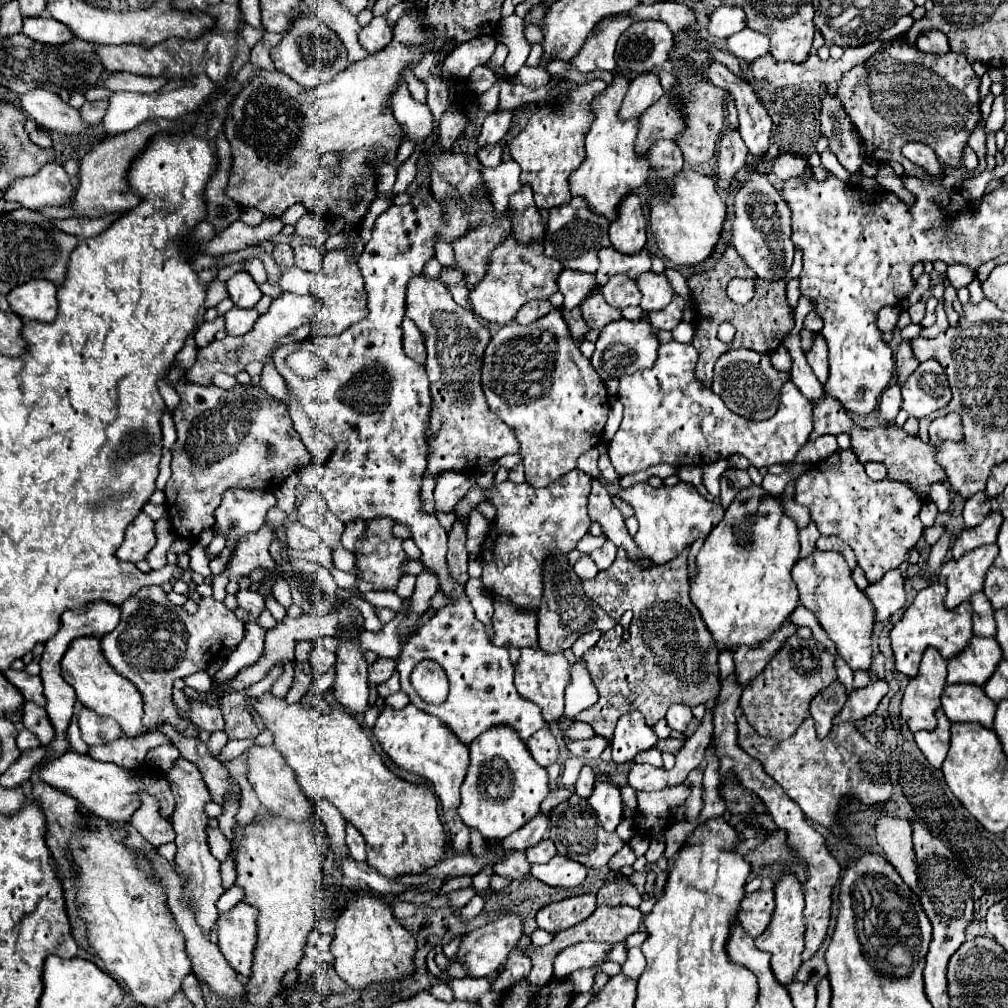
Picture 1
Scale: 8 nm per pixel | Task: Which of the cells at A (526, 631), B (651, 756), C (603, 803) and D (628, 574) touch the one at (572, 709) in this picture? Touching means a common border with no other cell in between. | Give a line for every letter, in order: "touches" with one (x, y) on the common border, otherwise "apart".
A: apart
B: apart
C: apart
D: touches (594, 687)

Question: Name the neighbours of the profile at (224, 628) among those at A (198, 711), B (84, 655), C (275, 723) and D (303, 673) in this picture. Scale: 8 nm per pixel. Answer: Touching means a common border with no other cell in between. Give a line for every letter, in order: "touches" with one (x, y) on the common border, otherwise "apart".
A: touches (191, 722)
B: touches (127, 680)
C: apart
D: apart

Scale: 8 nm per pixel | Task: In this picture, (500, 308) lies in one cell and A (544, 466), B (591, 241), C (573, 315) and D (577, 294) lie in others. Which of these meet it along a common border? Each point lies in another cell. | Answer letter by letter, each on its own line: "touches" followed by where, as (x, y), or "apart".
A: touches (504, 324)
B: touches (550, 256)
C: apart
D: touches (556, 279)

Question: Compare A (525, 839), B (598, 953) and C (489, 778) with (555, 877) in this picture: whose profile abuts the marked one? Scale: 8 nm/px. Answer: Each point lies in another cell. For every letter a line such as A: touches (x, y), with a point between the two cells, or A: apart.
A: apart
B: apart
C: apart

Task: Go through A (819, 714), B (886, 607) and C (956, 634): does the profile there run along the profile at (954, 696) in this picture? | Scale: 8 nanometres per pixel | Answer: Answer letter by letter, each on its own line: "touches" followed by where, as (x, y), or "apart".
A: apart
B: apart
C: apart

